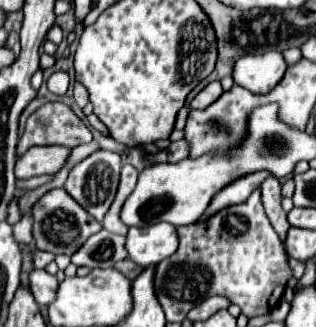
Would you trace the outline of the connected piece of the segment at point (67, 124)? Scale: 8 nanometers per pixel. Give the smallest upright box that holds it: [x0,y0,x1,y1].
[16,103,92,155]

